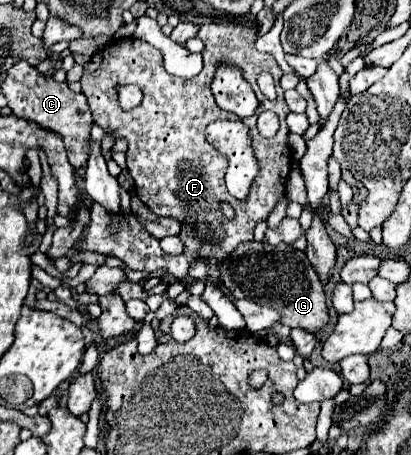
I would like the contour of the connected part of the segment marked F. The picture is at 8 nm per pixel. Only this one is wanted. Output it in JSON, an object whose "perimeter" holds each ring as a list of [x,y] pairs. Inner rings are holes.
{"perimeter":[[[235,22],[210,23],[200,27],[197,37],[205,43],[205,48],[202,53],[203,71],[195,79],[181,79],[181,77],[169,75],[165,71],[165,67],[163,67],[163,55],[161,55],[161,51],[157,47],[153,47],[147,41],[141,41],[137,37],[125,37],[125,39],[113,41],[103,51],[99,51],[99,53],[95,53],[91,57],[91,61],[85,65],[85,73],[81,77],[81,93],[87,97],[93,121],[97,125],[101,125],[105,131],[113,131],[115,137],[125,137],[127,139],[127,143],[129,143],[129,149],[125,153],[127,155],[127,169],[129,169],[129,173],[133,177],[137,195],[143,201],[143,205],[147,209],[151,209],[153,213],[157,213],[157,215],[179,217],[179,219],[185,221],[185,227],[179,233],[179,237],[185,243],[185,255],[187,257],[193,257],[193,253],[197,253],[197,249],[201,249],[201,253],[205,253],[205,257],[209,257],[209,261],[221,261],[221,259],[229,257],[229,253],[233,253],[233,249],[241,241],[253,241],[253,227],[259,221],[269,217],[269,213],[273,211],[275,203],[285,193],[285,181],[287,181],[289,167],[291,167],[291,149],[289,149],[289,143],[287,143],[289,129],[287,129],[287,123],[285,123],[285,117],[289,115],[289,107],[285,105],[283,89],[281,89],[280,85],[281,73],[283,73],[281,67],[279,67],[273,55],[269,55],[269,53],[261,53],[259,55],[259,51],[255,49],[255,39],[257,39],[257,29],[255,27],[247,27],[247,25]],[[219,61],[229,61],[229,63],[237,65],[239,69],[243,69],[245,79],[253,85],[253,91],[255,91],[255,95],[259,99],[257,111],[249,119],[243,119],[251,127],[253,149],[257,153],[257,159],[261,161],[261,173],[259,173],[257,181],[253,183],[249,201],[237,201],[235,197],[229,195],[229,191],[225,189],[225,183],[223,183],[223,175],[225,175],[225,167],[227,167],[225,155],[221,155],[215,147],[211,147],[207,143],[207,139],[205,139],[205,127],[211,121],[217,121],[217,119],[235,119],[237,121],[237,115],[227,113],[227,111],[217,107],[217,103],[213,101],[211,89],[209,89],[209,85],[213,81],[213,69],[217,67]],[[261,71],[269,71],[275,78],[277,92],[275,101],[269,101],[267,97],[263,97],[263,93],[259,91],[259,87],[255,83],[255,79],[257,79],[257,75]],[[129,83],[137,85],[143,91],[143,101],[135,109],[123,111],[119,107],[119,103],[117,103],[117,89],[121,85],[129,85]],[[265,109],[273,109],[279,115],[279,131],[271,139],[261,137],[259,131],[257,131],[257,117]],[[221,199],[229,201],[231,207],[235,209],[233,221],[227,221],[221,215],[221,211],[219,211],[219,201]]]}

